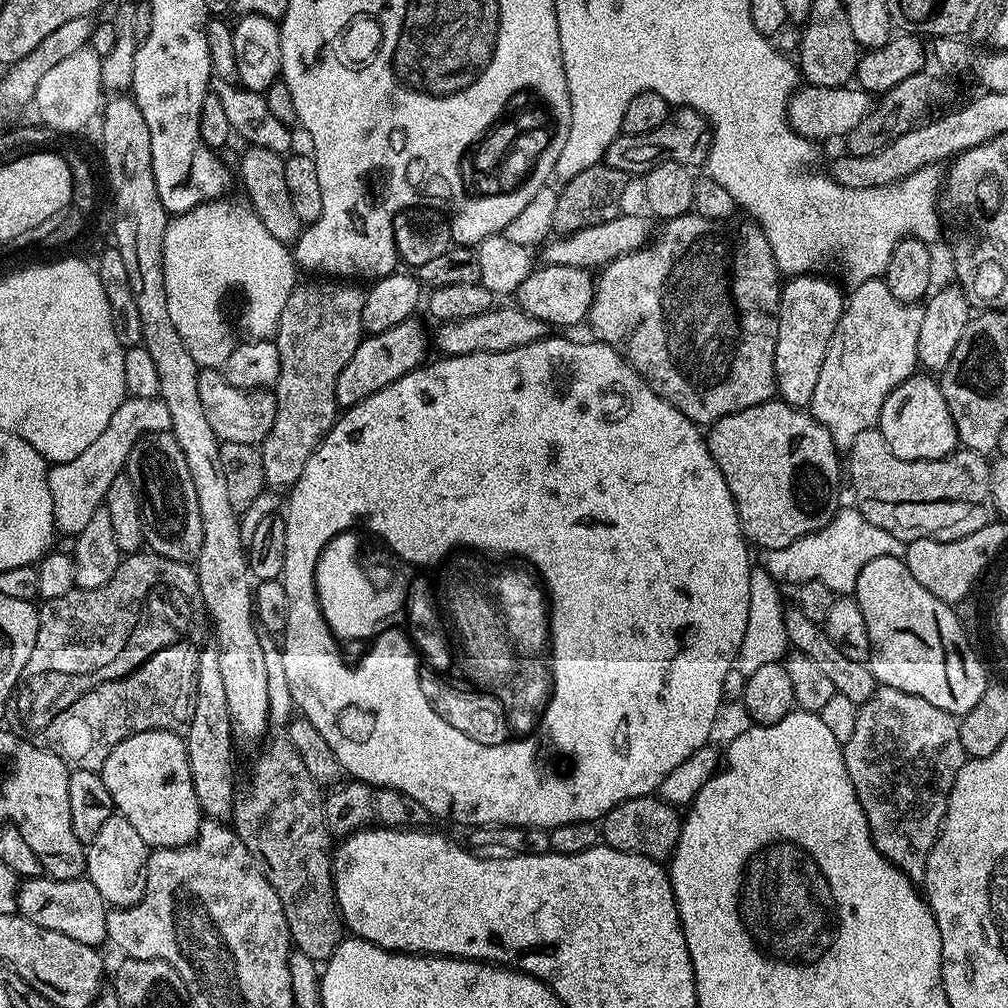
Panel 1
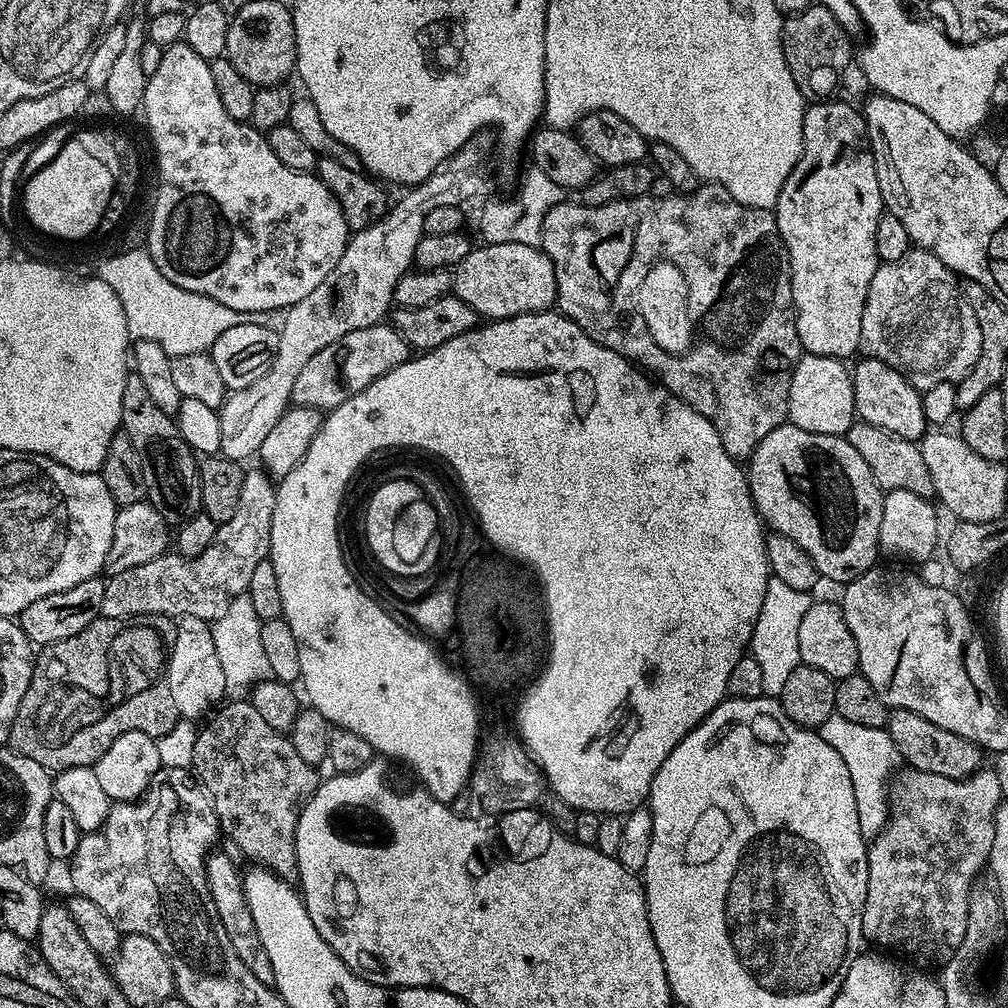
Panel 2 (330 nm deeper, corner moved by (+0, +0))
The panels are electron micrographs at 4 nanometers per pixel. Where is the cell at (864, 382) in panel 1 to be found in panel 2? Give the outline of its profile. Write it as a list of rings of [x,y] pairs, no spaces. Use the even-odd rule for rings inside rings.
[[[915,246],[909,248],[906,255],[898,258],[898,262],[883,262],[877,267],[874,278],[870,278],[870,290],[866,294],[866,302],[862,310],[862,334],[860,335],[861,349],[871,359],[886,362],[886,366],[890,366],[894,370],[898,370],[909,380],[915,388],[925,389],[930,386],[938,386],[939,384],[956,384],[967,376],[968,371],[974,366],[974,362],[978,362],[978,354],[982,350],[982,330],[978,330],[978,318],[974,314],[974,303],[971,299],[964,297],[964,292],[960,289],[961,281],[956,273],[949,270],[945,264],[938,259],[933,252],[927,252],[924,248]]]

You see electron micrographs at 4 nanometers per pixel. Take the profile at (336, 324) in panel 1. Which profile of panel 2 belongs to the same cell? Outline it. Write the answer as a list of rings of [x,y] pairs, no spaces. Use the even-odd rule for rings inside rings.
[[[255,467],[245,471],[234,518],[217,527],[214,542],[210,542],[202,554],[191,558],[163,554],[152,561],[109,575],[104,586],[101,616],[126,620],[193,615],[211,622],[226,614],[226,606],[230,606],[234,598],[247,593],[258,562],[269,559],[276,484],[263,467]]]

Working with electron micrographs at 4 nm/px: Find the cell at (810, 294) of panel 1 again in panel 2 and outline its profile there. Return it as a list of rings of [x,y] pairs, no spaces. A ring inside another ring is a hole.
[[[829,98],[819,102],[812,102],[804,110],[804,153],[794,166],[790,178],[782,186],[775,206],[776,221],[780,236],[784,240],[784,250],[788,253],[788,270],[792,273],[792,301],[796,307],[796,325],[800,347],[810,355],[832,356],[843,361],[846,356],[855,357],[861,351],[860,335],[862,334],[862,310],[866,302],[866,294],[870,290],[870,278],[874,278],[878,267],[876,247],[874,246],[874,230],[878,230],[878,218],[883,216],[886,209],[884,199],[880,193],[880,183],[876,173],[876,163],[872,149],[868,147],[865,136],[864,117],[859,107],[851,108],[844,100]]]

